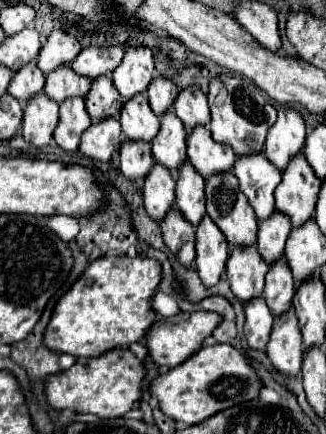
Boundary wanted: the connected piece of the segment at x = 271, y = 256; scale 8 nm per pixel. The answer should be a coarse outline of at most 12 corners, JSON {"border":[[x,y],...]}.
{"border":[[282,213],[258,223],[258,253],[268,265],[284,257],[292,225]]}

